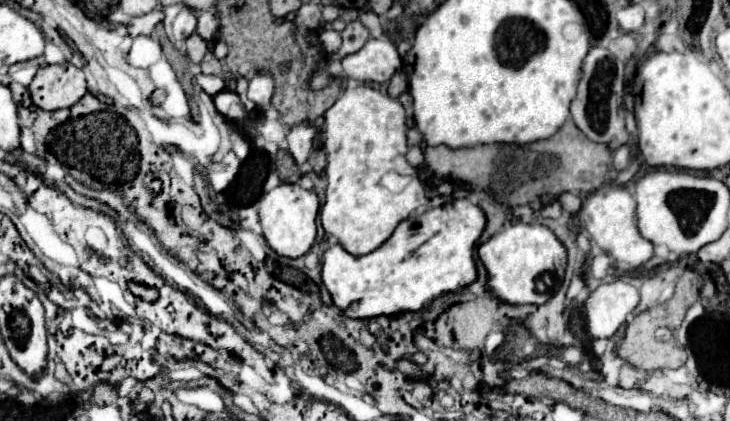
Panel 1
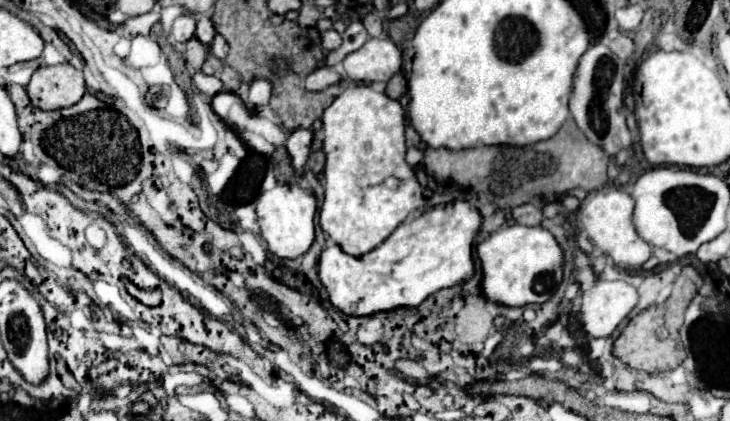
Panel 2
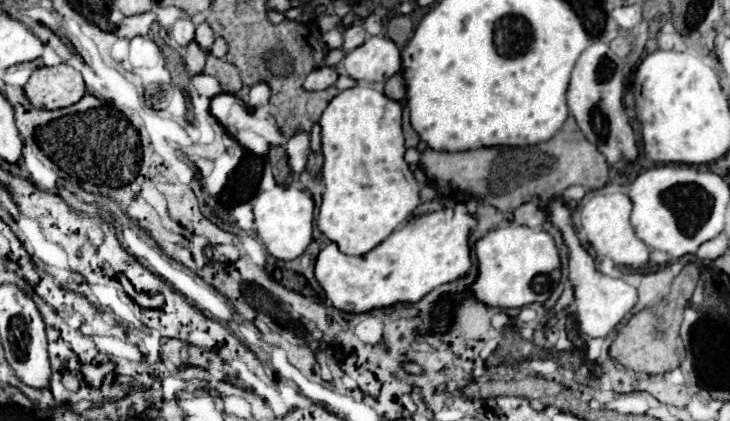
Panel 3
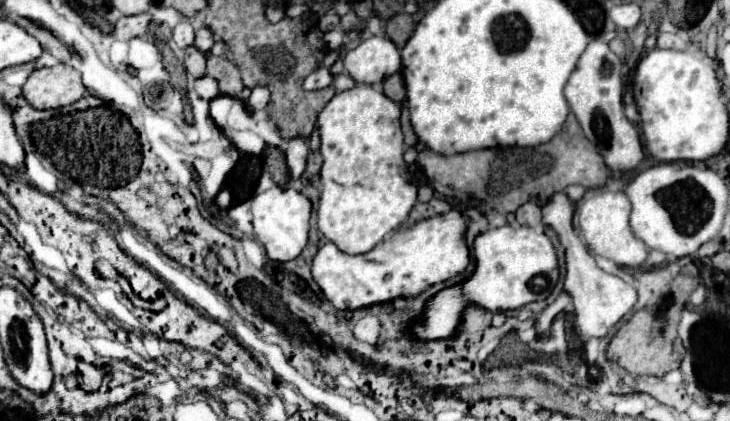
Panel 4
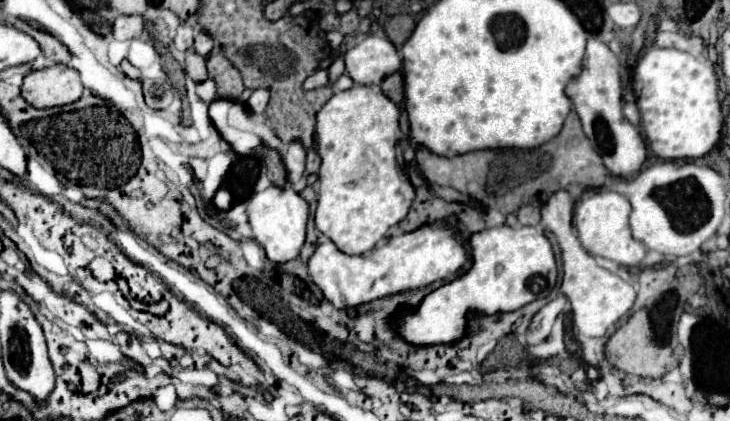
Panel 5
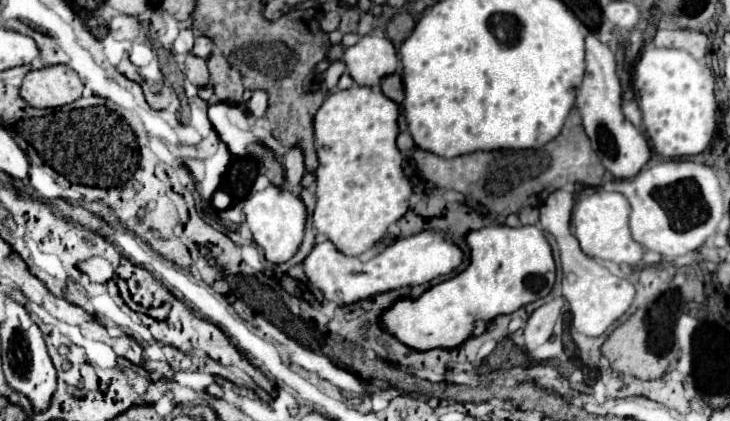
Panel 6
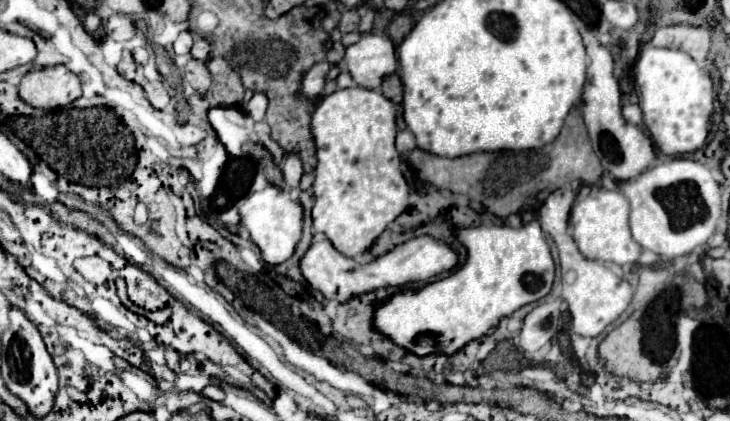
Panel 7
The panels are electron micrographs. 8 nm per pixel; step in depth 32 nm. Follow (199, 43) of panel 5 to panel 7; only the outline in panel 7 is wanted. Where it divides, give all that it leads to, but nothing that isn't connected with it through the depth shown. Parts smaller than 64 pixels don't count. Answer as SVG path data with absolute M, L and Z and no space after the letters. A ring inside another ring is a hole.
M198 38L196 42L194 42L194 46L192 46L192 50L190 50L190 56L192 58L196 58L196 60L208 60L208 56L210 56L210 50L212 50L212 46L204 40L204 38Z

